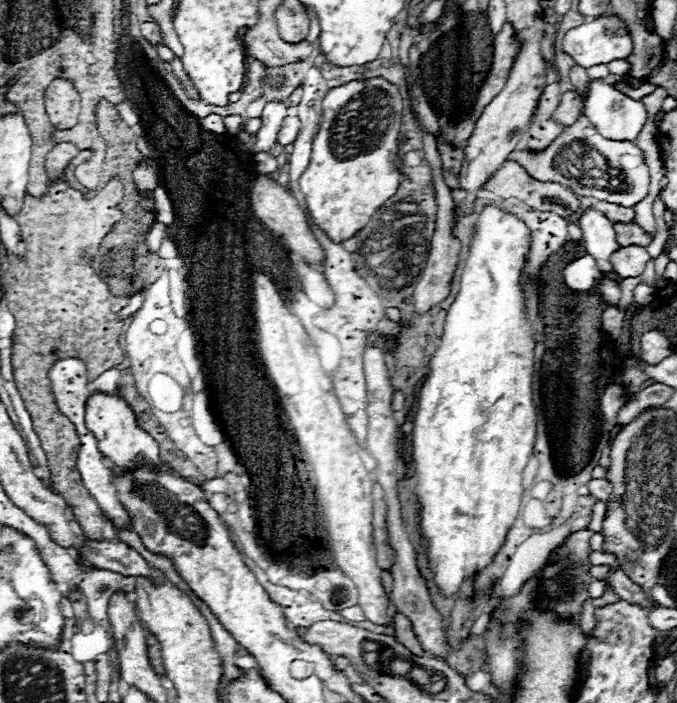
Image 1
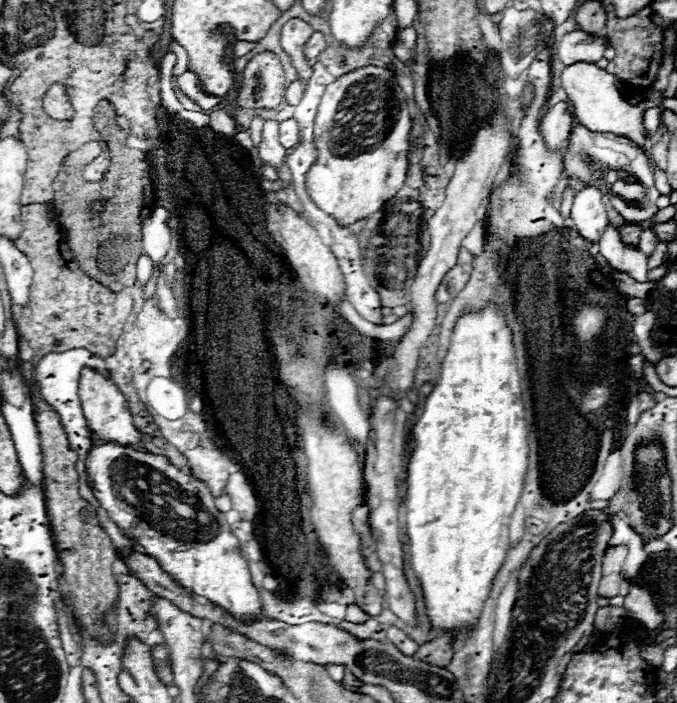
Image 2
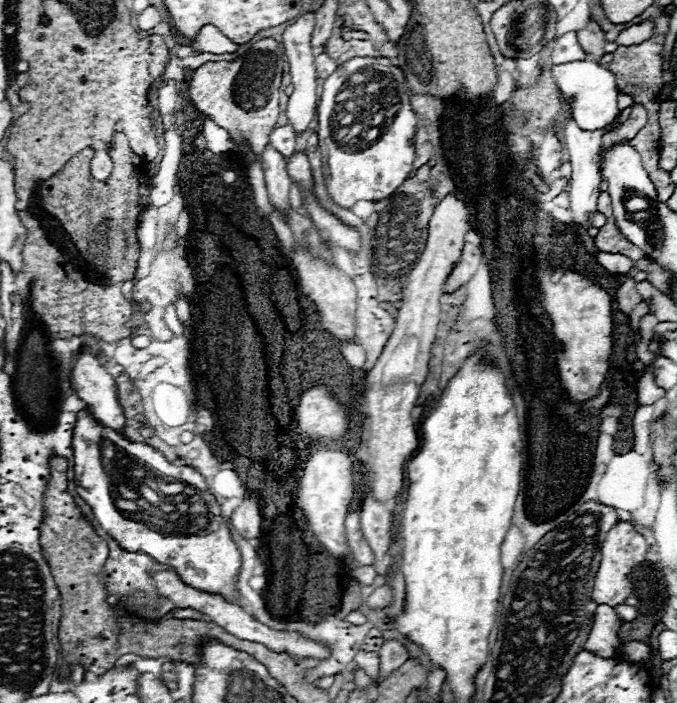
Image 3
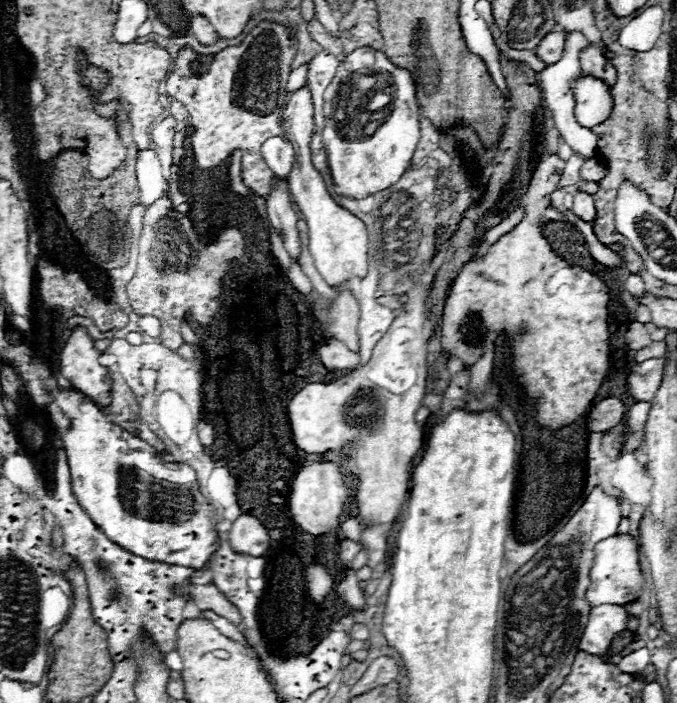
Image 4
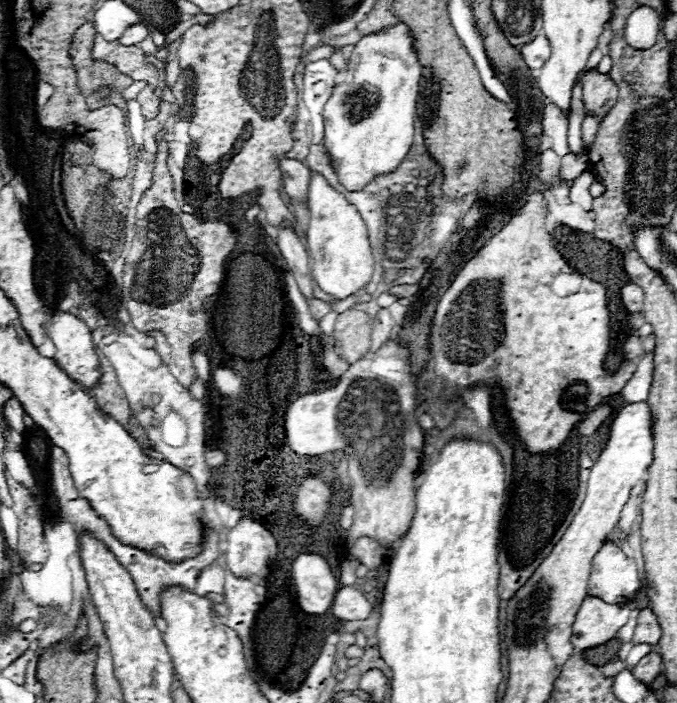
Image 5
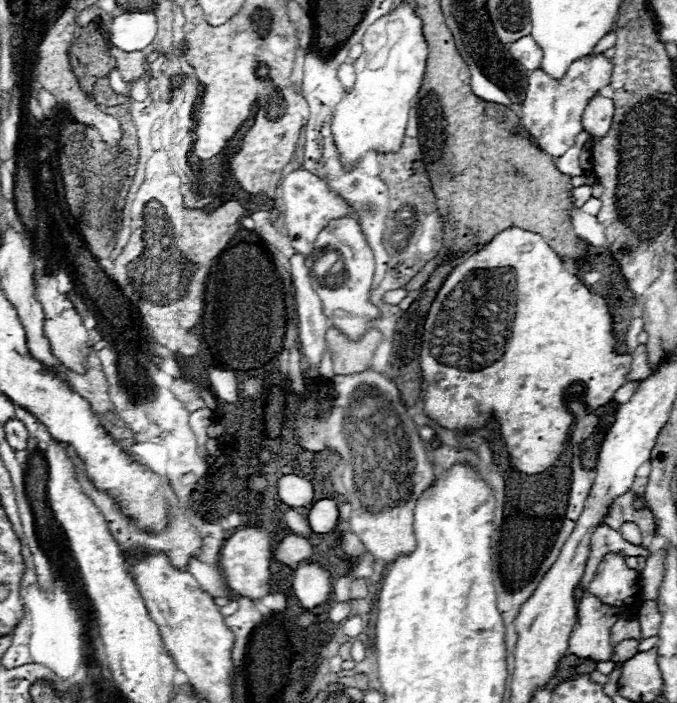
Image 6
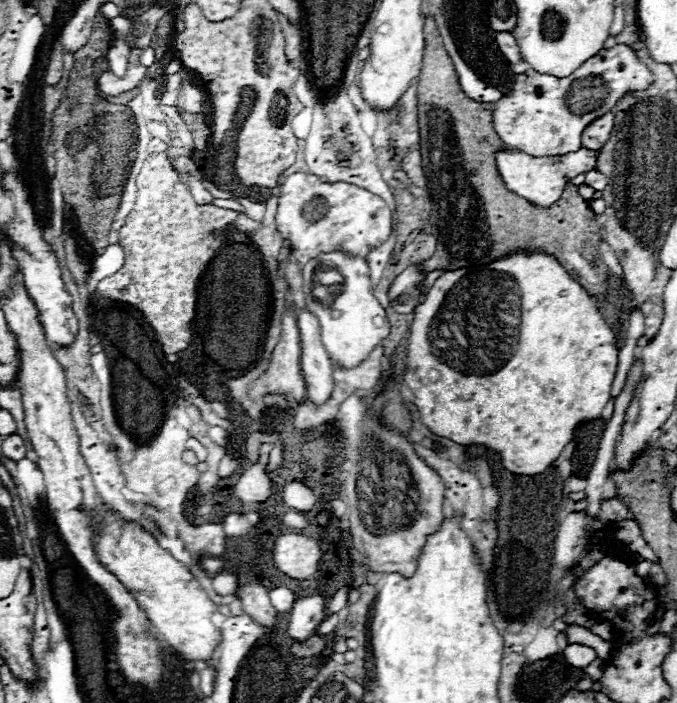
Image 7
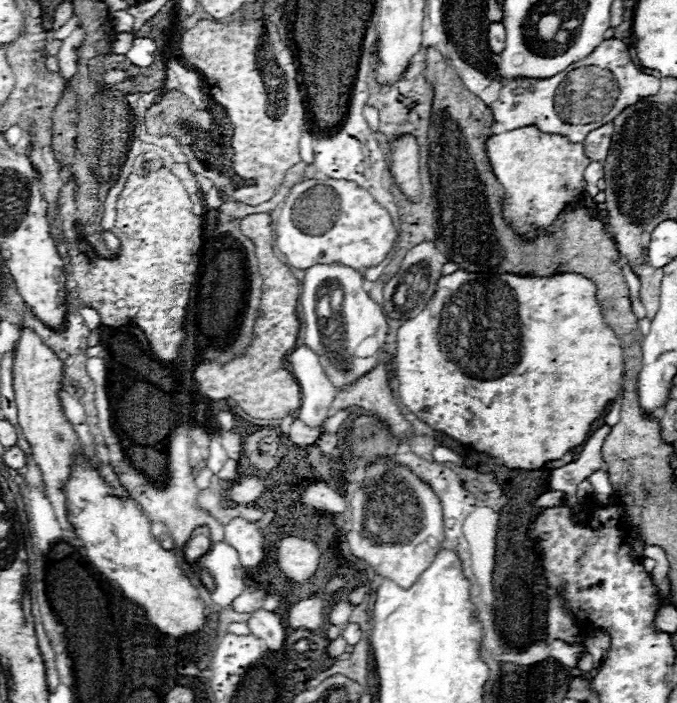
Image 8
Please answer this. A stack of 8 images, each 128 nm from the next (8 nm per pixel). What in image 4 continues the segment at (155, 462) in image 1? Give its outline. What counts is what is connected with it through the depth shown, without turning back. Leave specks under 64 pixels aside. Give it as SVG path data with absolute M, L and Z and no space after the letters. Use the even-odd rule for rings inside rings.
M74 328L60 352L60 374L100 408L108 408L112 378L108 368L100 366L98 356L88 332Z

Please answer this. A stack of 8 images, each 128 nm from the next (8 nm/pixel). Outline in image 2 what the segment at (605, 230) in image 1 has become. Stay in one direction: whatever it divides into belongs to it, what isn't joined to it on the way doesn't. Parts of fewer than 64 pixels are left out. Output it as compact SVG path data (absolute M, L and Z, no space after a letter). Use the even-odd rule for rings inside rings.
M582 188L574 196L572 222L584 240L592 244L600 242L602 232L608 226L608 218L602 204L602 194L596 188Z

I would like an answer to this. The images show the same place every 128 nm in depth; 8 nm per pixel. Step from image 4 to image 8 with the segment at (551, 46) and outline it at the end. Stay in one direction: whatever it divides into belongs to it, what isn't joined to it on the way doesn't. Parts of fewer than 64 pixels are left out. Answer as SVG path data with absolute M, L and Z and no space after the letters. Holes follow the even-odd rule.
M494 22L488 26L488 46L492 52L500 54L506 46L506 30L500 22Z

